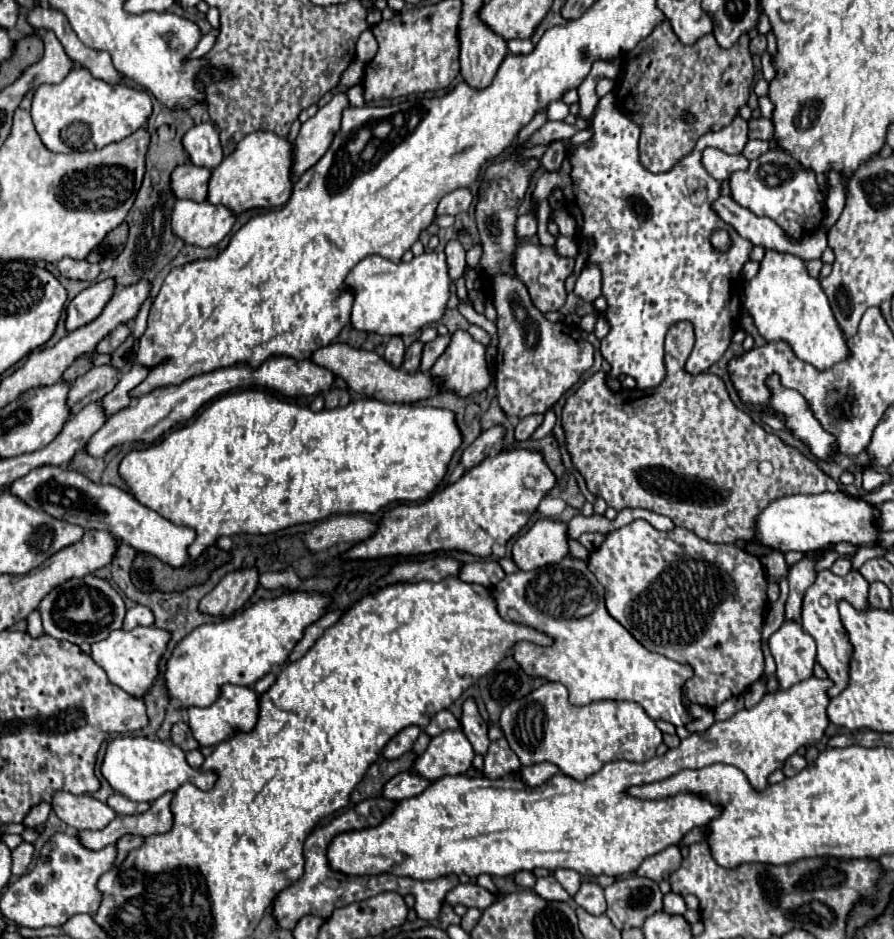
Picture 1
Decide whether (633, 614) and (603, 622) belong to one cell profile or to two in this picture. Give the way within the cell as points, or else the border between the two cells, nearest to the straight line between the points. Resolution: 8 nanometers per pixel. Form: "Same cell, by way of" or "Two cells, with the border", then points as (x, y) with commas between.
Two cells, with the border (589, 570), (593, 572), (601, 586), (605, 589), (605, 602), (609, 614), (619, 624), (622, 624), (629, 630), (647, 650), (667, 658)

